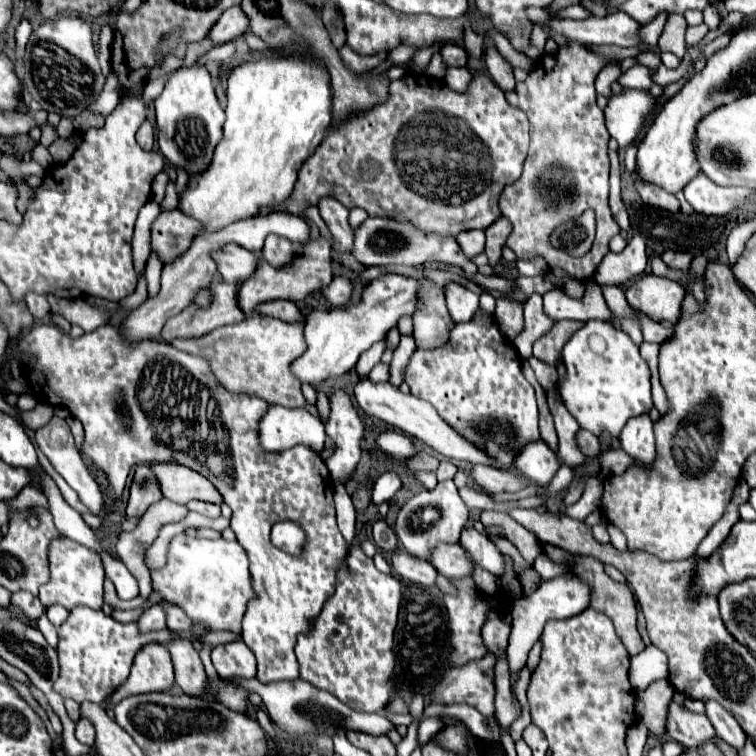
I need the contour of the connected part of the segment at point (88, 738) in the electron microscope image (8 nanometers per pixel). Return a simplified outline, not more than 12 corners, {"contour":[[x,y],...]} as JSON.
{"contour":[[78,721],[76,739],[80,743],[94,743],[94,727]]}

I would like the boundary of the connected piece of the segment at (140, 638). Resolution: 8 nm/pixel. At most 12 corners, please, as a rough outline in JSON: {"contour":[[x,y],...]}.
{"contour":[[74,607],[58,629],[54,689],[102,703],[146,643],[102,611]]}

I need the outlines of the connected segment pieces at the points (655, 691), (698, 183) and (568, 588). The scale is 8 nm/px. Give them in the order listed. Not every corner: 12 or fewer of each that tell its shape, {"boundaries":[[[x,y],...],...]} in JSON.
{"boundaries":[[[650,685],[638,693],[638,717],[650,733],[666,735],[674,689]],[[698,173],[686,201],[706,215],[730,213],[730,199],[750,189],[720,187]],[[574,575],[542,581],[512,611],[510,675],[548,619],[584,611],[590,587]]]}

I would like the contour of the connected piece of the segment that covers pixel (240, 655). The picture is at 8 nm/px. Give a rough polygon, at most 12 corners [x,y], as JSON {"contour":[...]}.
{"contour":[[236,639],[212,649],[222,679],[252,679],[254,653]]}

